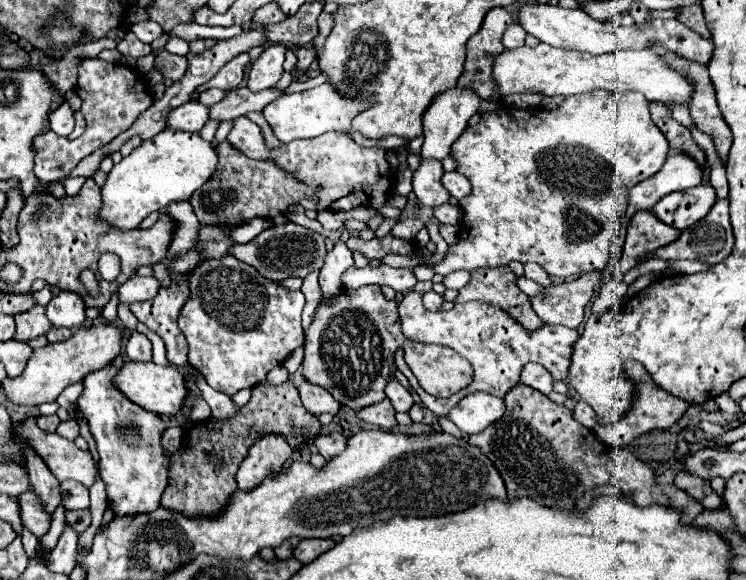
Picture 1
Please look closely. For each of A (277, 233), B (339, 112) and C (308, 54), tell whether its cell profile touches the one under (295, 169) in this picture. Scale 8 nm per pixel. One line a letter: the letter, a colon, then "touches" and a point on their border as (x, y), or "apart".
A: apart
B: touches (340, 132)
C: apart

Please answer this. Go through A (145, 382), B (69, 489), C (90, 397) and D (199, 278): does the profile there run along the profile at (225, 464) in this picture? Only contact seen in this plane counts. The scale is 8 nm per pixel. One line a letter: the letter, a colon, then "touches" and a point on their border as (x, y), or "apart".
A: apart
B: apart
C: touches (168, 481)
D: touches (258, 383)

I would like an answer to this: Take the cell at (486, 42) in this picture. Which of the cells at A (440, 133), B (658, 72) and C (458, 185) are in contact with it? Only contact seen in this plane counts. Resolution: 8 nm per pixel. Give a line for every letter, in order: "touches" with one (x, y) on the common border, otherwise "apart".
A: touches (473, 89)
B: touches (493, 76)
C: apart

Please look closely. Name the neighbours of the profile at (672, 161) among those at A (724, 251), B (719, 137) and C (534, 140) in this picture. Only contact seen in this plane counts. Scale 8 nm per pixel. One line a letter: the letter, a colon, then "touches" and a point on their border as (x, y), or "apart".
A: apart
B: apart
C: touches (648, 177)

